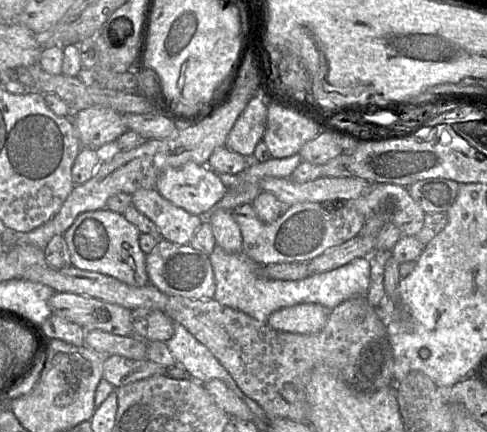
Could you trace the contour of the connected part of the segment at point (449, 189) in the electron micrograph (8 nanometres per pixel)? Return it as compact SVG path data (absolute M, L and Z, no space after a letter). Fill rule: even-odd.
M429 178L408 187L413 200L426 213L447 212L456 199L459 183L445 178Z

